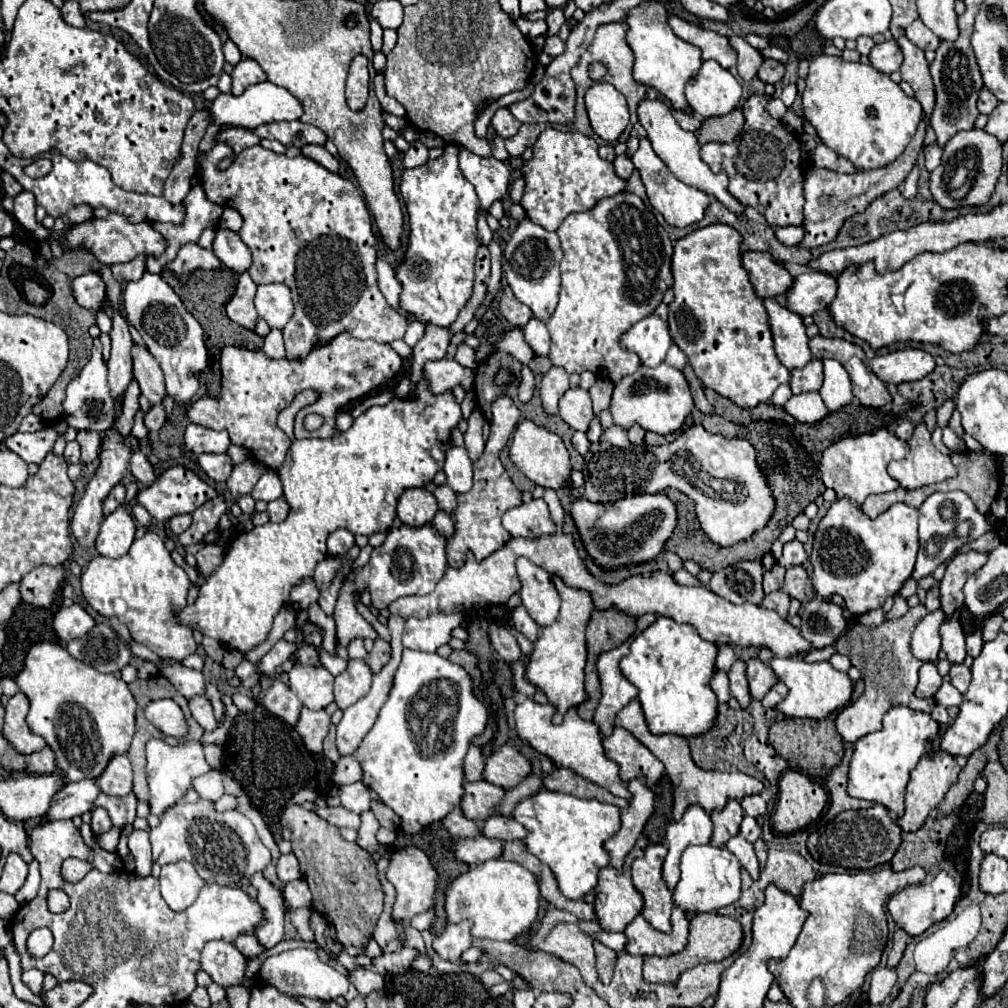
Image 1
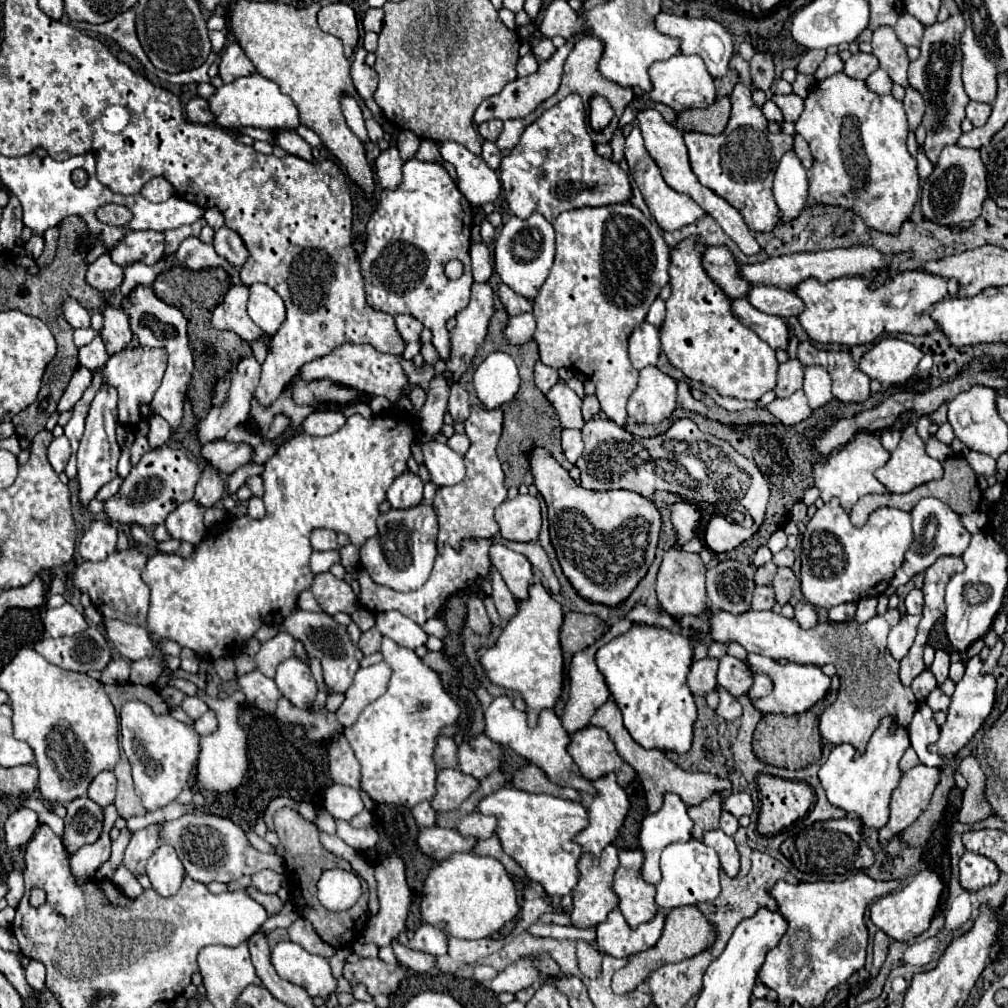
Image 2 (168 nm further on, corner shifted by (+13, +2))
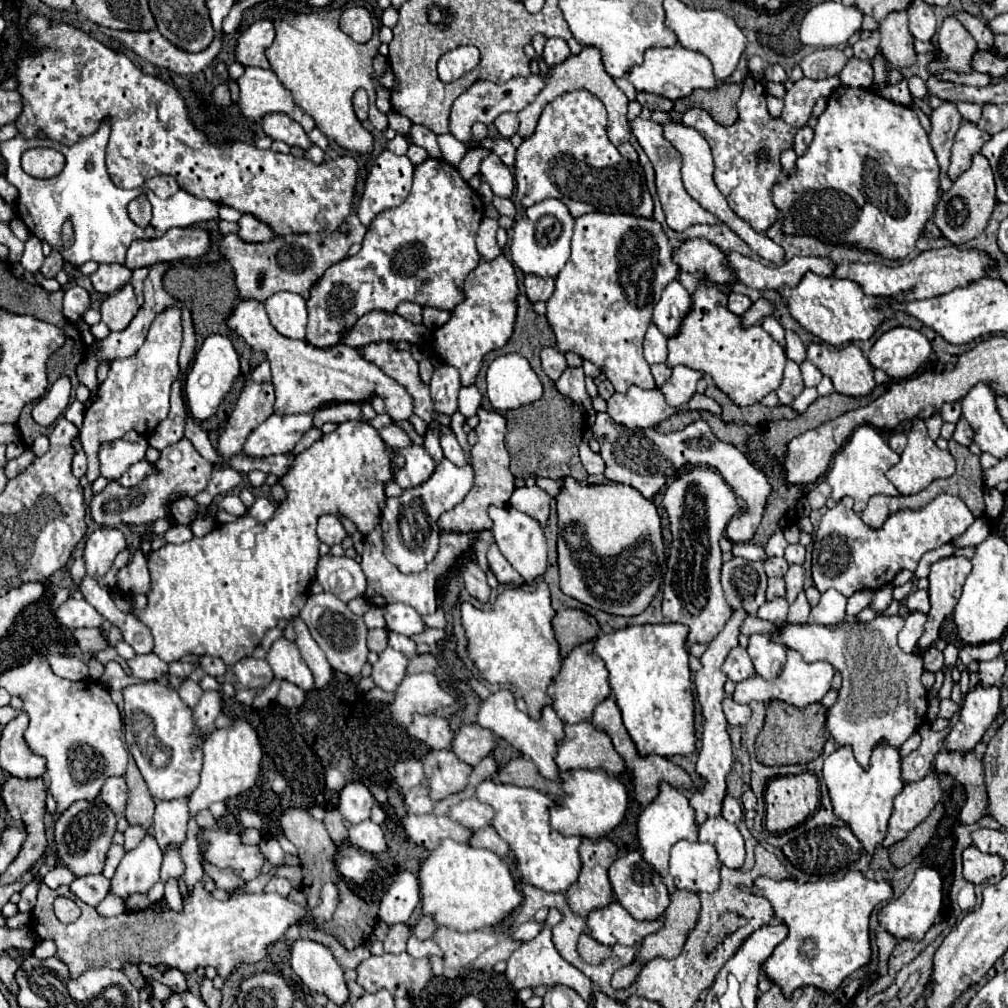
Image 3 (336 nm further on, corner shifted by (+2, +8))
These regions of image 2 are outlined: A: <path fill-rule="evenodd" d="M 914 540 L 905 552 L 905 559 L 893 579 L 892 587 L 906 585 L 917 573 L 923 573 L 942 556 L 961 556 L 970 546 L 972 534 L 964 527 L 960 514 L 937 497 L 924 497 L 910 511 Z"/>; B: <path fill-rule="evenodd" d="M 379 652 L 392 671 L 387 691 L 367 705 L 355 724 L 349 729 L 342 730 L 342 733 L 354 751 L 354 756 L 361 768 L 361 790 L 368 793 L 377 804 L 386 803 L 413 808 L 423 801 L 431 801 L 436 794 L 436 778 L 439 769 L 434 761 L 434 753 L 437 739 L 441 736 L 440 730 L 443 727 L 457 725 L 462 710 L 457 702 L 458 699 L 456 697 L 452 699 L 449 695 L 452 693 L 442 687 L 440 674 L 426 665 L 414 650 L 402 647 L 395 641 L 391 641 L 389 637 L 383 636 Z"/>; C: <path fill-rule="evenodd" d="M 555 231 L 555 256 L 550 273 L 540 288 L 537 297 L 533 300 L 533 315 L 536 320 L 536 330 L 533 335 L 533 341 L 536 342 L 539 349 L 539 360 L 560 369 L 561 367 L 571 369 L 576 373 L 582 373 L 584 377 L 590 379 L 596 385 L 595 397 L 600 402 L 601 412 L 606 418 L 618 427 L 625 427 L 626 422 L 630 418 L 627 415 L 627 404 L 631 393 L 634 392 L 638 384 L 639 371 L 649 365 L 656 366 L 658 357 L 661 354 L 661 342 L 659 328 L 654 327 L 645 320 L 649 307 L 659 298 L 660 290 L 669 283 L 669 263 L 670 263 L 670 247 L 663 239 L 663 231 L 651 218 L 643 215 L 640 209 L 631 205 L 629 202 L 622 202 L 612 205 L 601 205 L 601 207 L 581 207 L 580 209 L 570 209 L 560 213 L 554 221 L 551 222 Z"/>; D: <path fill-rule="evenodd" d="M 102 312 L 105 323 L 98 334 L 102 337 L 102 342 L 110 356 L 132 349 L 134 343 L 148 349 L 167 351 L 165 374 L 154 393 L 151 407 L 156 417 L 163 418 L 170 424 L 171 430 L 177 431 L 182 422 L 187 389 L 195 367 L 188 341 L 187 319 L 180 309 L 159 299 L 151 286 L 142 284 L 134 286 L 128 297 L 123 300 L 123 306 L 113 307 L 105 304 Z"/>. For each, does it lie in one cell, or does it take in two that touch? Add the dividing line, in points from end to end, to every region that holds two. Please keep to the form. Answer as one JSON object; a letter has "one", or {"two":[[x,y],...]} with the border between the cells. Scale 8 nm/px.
{"A":"one","B":"one","C":{"two":[[645,320],[627,339],[629,361],[638,371]]},"D":{"two":[[123,306],[123,311],[127,317],[129,329],[135,342]]}}

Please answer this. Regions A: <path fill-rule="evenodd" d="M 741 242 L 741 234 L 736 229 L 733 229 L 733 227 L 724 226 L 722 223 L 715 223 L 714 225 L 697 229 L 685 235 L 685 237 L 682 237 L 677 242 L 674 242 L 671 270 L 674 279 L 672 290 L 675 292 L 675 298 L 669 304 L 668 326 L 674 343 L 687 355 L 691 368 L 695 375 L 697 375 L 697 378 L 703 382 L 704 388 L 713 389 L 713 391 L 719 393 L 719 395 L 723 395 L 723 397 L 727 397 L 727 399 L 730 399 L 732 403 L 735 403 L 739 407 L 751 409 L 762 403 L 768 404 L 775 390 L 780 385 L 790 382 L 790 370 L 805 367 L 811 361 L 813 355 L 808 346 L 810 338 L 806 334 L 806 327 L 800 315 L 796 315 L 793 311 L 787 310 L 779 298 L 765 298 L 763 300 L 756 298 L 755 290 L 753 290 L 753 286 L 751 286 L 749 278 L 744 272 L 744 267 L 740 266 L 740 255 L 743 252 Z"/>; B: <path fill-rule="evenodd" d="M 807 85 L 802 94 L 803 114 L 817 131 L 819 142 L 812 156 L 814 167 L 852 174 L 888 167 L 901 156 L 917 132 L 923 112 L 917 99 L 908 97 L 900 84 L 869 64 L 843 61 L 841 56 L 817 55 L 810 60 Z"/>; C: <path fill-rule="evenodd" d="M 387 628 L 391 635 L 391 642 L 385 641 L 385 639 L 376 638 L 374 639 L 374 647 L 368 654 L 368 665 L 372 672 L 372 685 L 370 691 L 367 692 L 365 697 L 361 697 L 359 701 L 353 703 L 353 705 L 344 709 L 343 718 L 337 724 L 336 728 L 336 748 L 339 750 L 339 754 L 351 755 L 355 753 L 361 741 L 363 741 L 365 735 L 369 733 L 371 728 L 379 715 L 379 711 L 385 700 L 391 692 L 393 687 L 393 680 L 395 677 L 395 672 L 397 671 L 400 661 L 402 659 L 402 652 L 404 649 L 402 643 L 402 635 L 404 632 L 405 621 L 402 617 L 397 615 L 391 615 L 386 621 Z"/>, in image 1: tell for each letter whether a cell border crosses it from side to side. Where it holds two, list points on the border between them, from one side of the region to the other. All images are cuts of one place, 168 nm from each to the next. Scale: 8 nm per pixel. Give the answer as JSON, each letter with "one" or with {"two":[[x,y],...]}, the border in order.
{"A":{"two":[[762,300],[761,302],[766,310],[767,325],[770,329],[774,353],[790,369]]},"B":{"two":[[819,141],[846,158],[856,171]]},"C":{"two":[[390,643],[391,652],[387,662],[372,674]]}}

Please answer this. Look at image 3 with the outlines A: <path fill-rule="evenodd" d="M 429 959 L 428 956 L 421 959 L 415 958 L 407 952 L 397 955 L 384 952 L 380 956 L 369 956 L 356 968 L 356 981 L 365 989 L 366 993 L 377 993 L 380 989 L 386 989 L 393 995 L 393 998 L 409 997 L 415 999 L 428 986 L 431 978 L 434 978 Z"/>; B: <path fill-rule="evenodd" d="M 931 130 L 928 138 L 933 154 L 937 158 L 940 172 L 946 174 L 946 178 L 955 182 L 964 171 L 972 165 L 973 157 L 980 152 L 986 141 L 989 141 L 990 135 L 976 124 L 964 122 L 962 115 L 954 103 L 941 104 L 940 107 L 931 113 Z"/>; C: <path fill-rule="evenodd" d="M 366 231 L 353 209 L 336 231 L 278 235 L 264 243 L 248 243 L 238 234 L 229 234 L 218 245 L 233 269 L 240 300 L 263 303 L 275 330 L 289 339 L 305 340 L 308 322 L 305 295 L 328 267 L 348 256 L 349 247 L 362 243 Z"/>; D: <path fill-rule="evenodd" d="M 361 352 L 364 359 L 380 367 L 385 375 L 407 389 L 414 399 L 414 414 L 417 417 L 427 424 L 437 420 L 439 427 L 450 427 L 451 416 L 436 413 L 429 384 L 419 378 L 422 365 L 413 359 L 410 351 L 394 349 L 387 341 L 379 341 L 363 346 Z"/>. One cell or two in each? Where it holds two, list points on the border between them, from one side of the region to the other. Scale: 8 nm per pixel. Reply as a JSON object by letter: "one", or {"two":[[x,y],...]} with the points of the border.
{"A":"one","B":{"two":[[963,121],[954,134],[949,164],[945,173]]},"C":{"two":[[304,296],[295,292],[280,290],[271,294],[264,303]]},"D":"one"}

